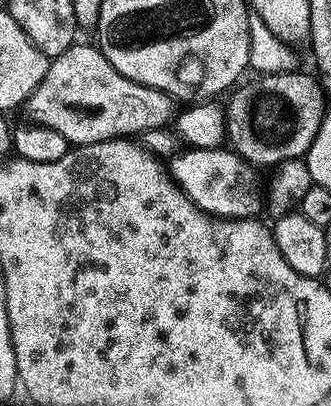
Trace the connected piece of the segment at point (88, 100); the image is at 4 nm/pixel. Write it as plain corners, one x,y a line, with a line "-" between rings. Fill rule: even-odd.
83,42
71,44
62,54
51,57
46,70
46,78
37,86
26,108
27,111
32,111
33,121
50,126
50,130
58,130
58,134
62,134
62,138
66,138
72,146
93,144
103,140
136,138
146,131
165,127
174,116
172,97
159,92
156,88
142,86
118,74
118,70
110,66
110,62
100,53
95,43
83,44

